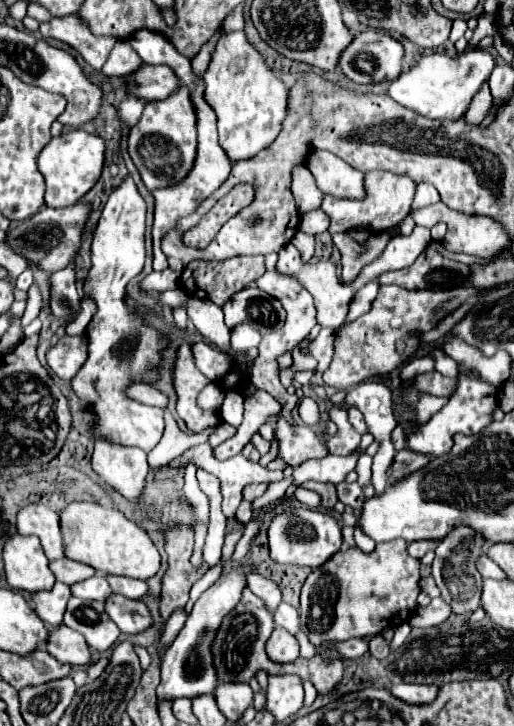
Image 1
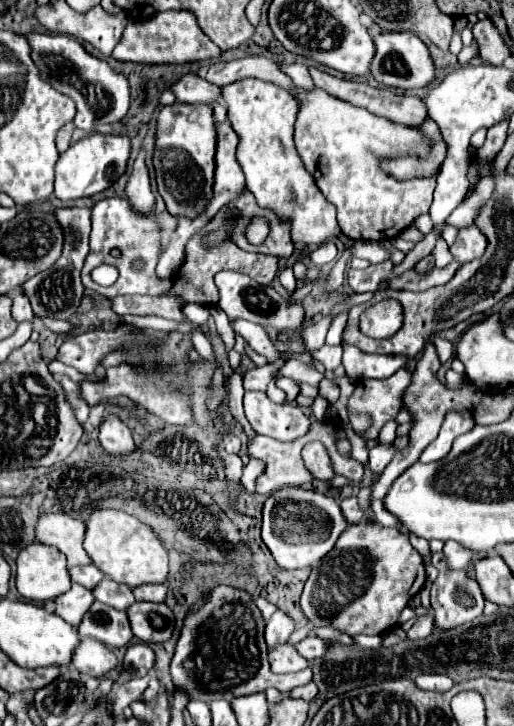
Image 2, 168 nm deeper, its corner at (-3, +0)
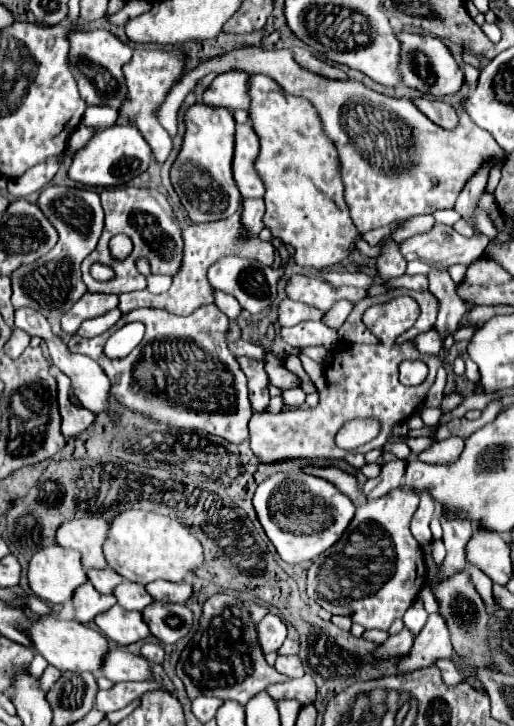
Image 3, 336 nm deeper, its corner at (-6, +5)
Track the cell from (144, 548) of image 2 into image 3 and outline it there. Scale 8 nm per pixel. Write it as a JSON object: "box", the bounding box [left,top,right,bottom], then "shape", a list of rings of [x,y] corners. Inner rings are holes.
{"box":[104,511,204,585],"shape":[[[122,511],[110,523],[110,533],[104,543],[104,555],[108,565],[124,579],[140,585],[150,581],[184,581],[204,563],[204,551],[196,535],[182,523],[150,511]]]}

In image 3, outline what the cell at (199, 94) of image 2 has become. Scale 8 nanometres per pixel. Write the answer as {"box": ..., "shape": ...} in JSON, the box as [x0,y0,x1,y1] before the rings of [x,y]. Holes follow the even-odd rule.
{"box":[202,69,250,109],"shape":[[[232,69],[232,71],[220,73],[210,83],[210,87],[204,91],[202,101],[212,107],[250,109],[248,81],[250,81],[250,73],[246,73],[246,71]]]}

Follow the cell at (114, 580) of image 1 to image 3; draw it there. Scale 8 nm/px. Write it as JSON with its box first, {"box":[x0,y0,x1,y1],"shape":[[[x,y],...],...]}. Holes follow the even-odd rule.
{"box":[146,581,192,603],"shape":[[[152,581],[146,585],[146,591],[164,603],[186,603],[192,597],[192,585],[188,583],[170,583],[170,581]]]}

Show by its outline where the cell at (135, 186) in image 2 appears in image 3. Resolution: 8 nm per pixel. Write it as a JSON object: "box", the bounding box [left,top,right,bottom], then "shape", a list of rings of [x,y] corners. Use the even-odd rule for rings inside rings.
{"box":[120,49,186,163],"shape":[[[136,49],[132,59],[124,65],[124,81],[128,87],[128,99],[124,101],[124,107],[120,107],[120,119],[136,125],[144,139],[150,143],[152,153],[156,157],[158,163],[164,163],[164,159],[170,155],[172,151],[172,139],[168,135],[168,131],[160,125],[156,111],[160,109],[160,105],[164,103],[166,95],[170,93],[170,89],[178,83],[182,69],[186,65],[186,53],[184,49]]]}

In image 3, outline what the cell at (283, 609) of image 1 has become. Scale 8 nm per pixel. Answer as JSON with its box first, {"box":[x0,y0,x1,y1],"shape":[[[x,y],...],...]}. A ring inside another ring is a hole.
{"box":[256,613,286,653],"shape":[[[268,613],[260,623],[256,623],[256,631],[258,631],[258,639],[260,639],[260,647],[264,653],[270,651],[278,651],[278,647],[284,643],[286,639],[286,625],[284,621],[274,615]]]}

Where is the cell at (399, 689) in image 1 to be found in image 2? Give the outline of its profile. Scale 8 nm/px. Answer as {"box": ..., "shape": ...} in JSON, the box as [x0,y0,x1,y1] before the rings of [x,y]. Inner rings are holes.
{"box":[413,674,455,692],"shape":[[[421,674],[413,682],[417,684],[417,688],[433,690],[433,692],[447,692],[455,684],[449,676],[443,676],[443,674]]]}

